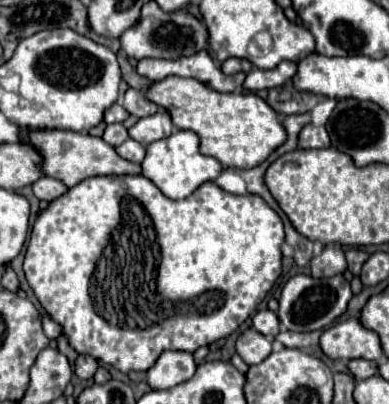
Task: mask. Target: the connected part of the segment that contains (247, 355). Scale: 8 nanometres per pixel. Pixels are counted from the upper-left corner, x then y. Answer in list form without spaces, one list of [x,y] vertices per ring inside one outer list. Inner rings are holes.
[[[247,329],[237,339],[237,353],[247,365],[261,363],[271,353],[271,339],[255,329]]]

